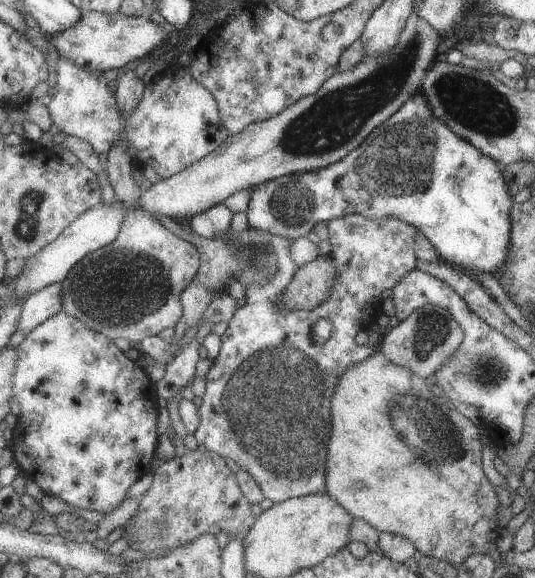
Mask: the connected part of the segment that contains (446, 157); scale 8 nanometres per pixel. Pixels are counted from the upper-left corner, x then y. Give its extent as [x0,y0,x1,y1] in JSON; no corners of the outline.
[246,92,513,276]

